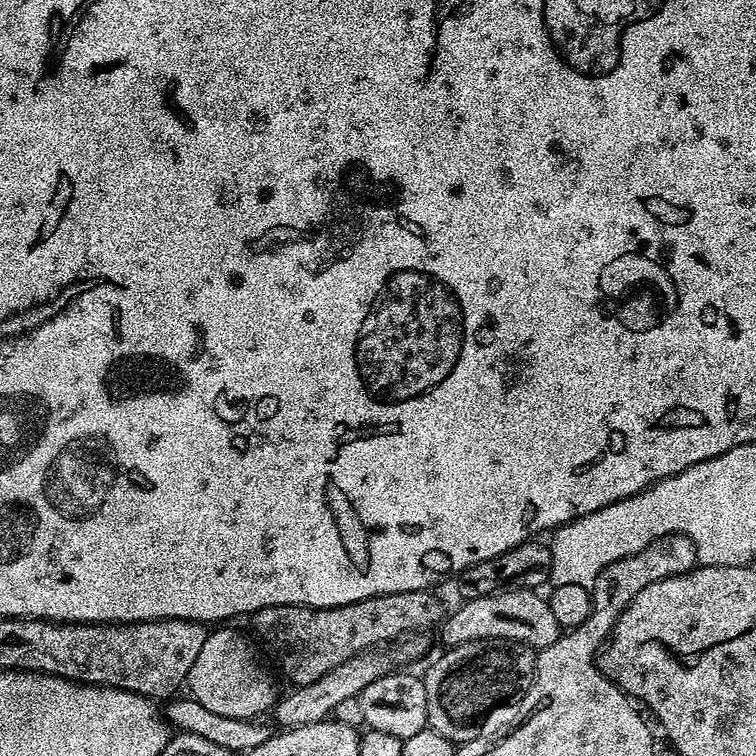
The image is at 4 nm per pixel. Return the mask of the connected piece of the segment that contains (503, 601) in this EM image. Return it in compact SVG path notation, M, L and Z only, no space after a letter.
M510 588L501 590L494 594L486 594L482 598L463 601L459 606L447 613L446 619L439 625L440 636L445 640L445 645L465 644L475 640L509 640L515 644L526 644L533 650L539 650L558 642L562 634L562 629L558 618L550 614L550 606L543 595L539 596L539 591L532 588Z

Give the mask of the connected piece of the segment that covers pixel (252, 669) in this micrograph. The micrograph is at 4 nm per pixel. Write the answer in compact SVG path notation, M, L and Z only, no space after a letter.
M227 626L209 631L194 666L190 666L186 688L191 699L202 702L206 710L222 714L222 718L242 718L256 720L263 712L271 713L278 699L276 684L268 673L266 665L260 661L256 648L244 637L243 631Z

